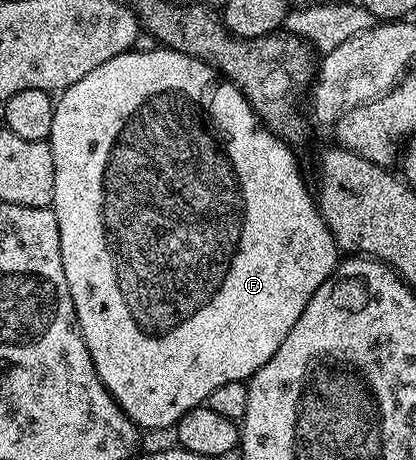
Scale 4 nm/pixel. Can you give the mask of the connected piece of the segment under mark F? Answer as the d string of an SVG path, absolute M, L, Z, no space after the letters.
M167 48L140 49L127 50L125 54L119 54L110 60L106 60L106 64L98 64L98 68L94 68L94 72L90 72L87 76L82 76L82 80L78 80L78 84L70 84L70 88L63 90L59 97L55 99L54 124L50 124L50 136L47 142L52 145L52 151L54 152L54 200L50 208L56 214L58 220L60 247L62 248L62 268L66 272L66 284L70 288L70 300L74 300L76 322L80 325L80 335L86 340L90 360L94 360L94 368L98 372L102 384L111 392L114 400L122 408L122 412L126 412L130 421L141 431L147 432L147 430L164 430L167 426L168 429L175 427L177 420L186 416L186 412L190 412L195 406L205 405L210 392L214 392L214 388L219 388L221 384L243 382L251 378L254 372L258 372L258 368L262 368L262 364L266 364L266 360L270 360L270 356L274 356L274 352L278 352L282 340L286 340L290 328L294 328L294 324L298 324L306 304L310 304L310 296L314 296L314 292L318 292L320 285L326 279L332 277L337 265L334 261L332 262L332 250L334 251L332 233L328 231L322 220L313 191L310 186L304 183L304 178L300 175L300 166L296 163L291 148L282 139L275 138L274 135L267 134L264 131L265 123L258 120L256 111L252 109L248 99L245 98L240 89L229 82L227 78L221 76L215 66L203 62L201 58L195 58L189 54Z

